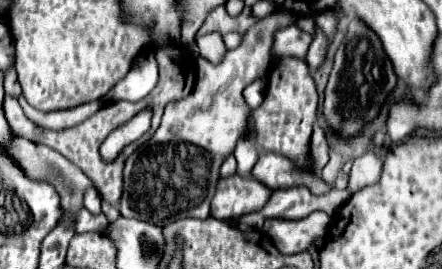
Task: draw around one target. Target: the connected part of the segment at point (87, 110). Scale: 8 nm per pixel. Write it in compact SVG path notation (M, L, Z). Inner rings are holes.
M20 96L20 106L24 110L24 114L38 126L46 128L46 130L64 130L64 128L72 128L80 122L84 122L86 118L90 118L100 106L102 102L100 100L94 100L94 102L86 102L82 106L76 106L76 108L70 108L70 110L58 110L58 112L40 112L36 108L32 108L24 96Z

